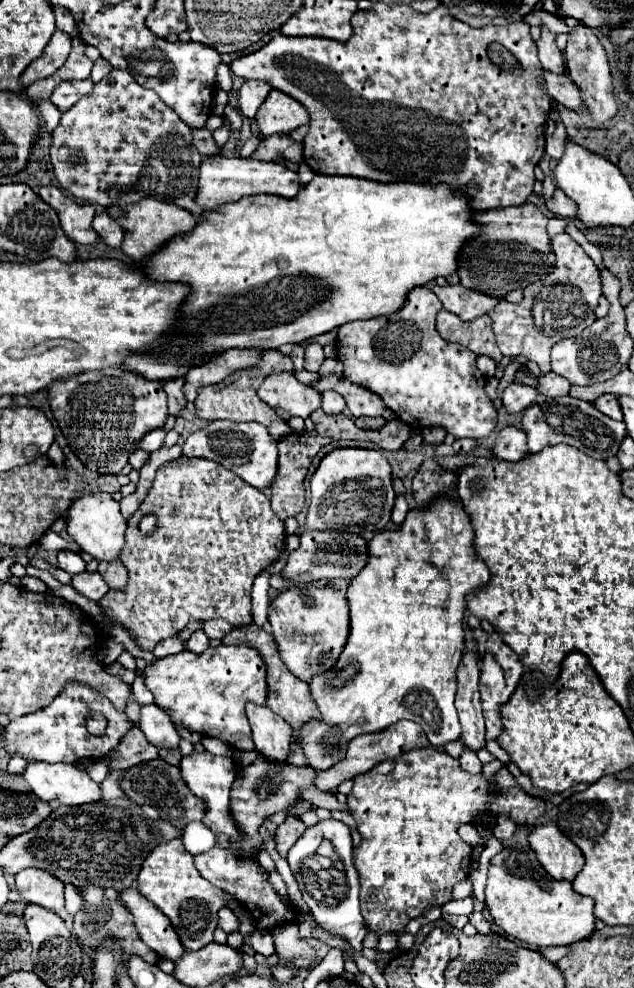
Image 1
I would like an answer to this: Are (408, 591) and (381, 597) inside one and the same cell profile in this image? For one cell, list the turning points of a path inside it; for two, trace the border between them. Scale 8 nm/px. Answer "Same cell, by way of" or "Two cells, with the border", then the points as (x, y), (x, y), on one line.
Same cell, by way of (409, 598)

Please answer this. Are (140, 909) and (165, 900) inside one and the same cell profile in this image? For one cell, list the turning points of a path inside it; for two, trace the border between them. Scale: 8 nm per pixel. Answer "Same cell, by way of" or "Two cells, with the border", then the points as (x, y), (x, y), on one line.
Two cells, with the border (135, 885), (139, 893), (142, 893), (143, 897), (148, 899), (148, 902), (153, 903), (157, 909), (160, 909), (171, 920), (174, 927)

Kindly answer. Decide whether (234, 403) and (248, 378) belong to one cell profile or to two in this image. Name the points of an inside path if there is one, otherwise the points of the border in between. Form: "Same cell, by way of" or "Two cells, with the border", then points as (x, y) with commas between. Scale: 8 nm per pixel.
Same cell, by way of (233, 388)

